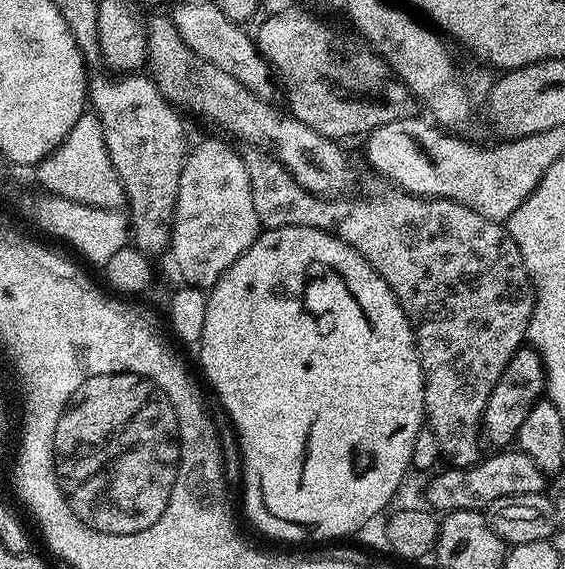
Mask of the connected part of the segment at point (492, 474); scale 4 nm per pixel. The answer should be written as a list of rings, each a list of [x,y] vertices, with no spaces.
[[[502,450],[494,456],[481,459],[469,468],[447,468],[430,484],[426,496],[433,511],[440,514],[472,510],[482,512],[490,508],[492,502],[500,502],[500,498],[516,498],[517,496],[536,496],[543,491],[547,477],[522,452]]]

